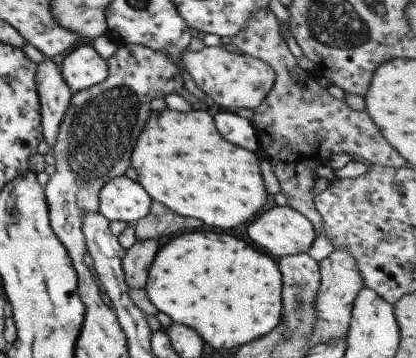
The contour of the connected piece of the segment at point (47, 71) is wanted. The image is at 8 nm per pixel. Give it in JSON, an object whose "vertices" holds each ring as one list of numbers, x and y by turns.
{"vertices":[[51,59,39,63,35,79,42,115,42,132,51,149,71,103,71,89]]}

